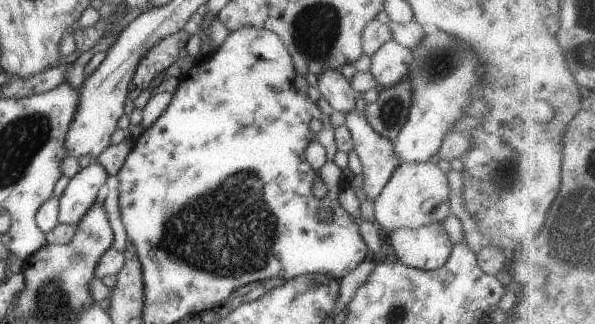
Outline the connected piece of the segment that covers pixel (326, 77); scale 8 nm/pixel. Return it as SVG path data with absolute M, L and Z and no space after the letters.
M337 68L324 69L317 76L317 87L322 98L330 103L334 112L342 112L345 116L355 107L360 96Z

